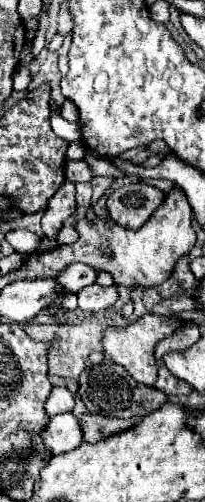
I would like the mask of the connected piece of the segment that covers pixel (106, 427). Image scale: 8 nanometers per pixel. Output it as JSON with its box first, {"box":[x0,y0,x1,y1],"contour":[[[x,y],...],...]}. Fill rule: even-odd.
{"box":[77,414,137,442],"contour":[[[81,414],[77,416],[81,432],[83,432],[83,440],[85,442],[97,442],[101,438],[107,438],[109,434],[127,430],[131,424],[137,424],[137,418],[129,422],[121,422],[121,420],[113,420],[113,418],[105,418],[99,414]]]}

